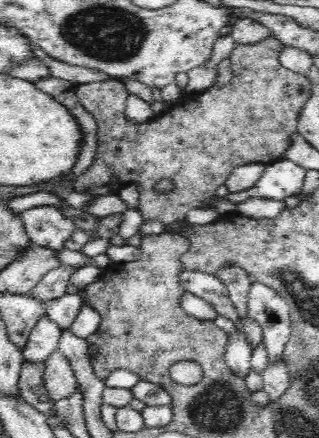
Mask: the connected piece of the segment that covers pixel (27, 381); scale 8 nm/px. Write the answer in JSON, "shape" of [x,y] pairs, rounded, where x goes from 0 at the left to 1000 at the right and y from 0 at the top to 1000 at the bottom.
{"shape":[[[78,826],[56,868],[66,909],[129,941],[160,936],[172,922],[141,884],[138,849],[141,829]]]}

